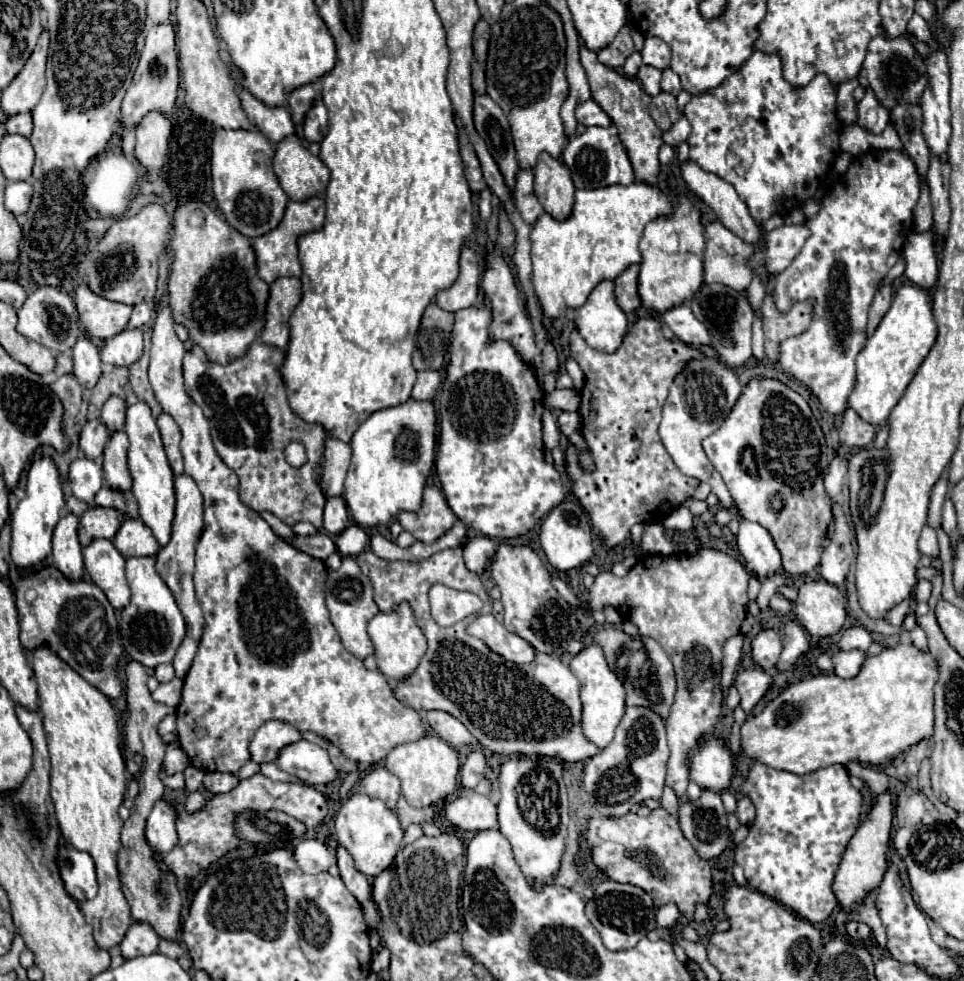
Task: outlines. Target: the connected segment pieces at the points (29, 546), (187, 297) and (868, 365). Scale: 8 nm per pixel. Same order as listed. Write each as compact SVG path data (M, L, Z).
M39 458L31 464L27 474L27 496L21 500L11 514L11 528L13 528L13 540L11 540L11 560L17 568L29 570L37 568L45 562L45 558L51 554L51 536L53 528L61 518L61 512L65 508L65 496L59 480L59 472L49 458Z
M189 200L173 214L173 234L167 242L167 250L173 250L173 262L169 266L167 294L175 322L189 330L193 344L201 346L211 362L229 364L245 354L251 342L265 328L265 310L269 298L269 284L257 276L257 258L251 240L233 230L225 218L199 200Z
M905 284L895 292L889 312L883 316L875 334L857 356L857 384L849 396L849 406L861 420L873 426L885 426L893 406L903 396L917 368L929 354L937 338L937 324L933 320L929 296L923 288Z

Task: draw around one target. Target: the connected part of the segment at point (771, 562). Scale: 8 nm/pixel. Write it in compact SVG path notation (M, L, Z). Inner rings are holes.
M743 522L739 530L739 552L747 560L747 568L759 576L759 580L781 570L781 554L771 534L760 524Z

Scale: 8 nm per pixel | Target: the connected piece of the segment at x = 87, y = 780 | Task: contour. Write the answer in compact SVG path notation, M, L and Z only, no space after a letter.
M41 646L33 652L33 672L39 686L39 704L43 710L43 726L47 734L47 746L51 756L51 798L55 804L55 814L61 826L63 838L81 852L87 852L97 868L97 882L99 892L93 900L83 902L81 910L85 914L87 924L93 928L95 942L109 950L117 946L125 932L131 926L131 914L129 904L121 892L119 882L119 868L117 868L117 854L123 848L121 846L121 826L123 820L119 818L119 806L123 804L123 796L127 792L127 778L125 778L125 760L121 758L119 748L119 724L117 714L109 702L107 696L103 696L97 688L87 684L75 670L71 670L55 652L51 652L47 646Z

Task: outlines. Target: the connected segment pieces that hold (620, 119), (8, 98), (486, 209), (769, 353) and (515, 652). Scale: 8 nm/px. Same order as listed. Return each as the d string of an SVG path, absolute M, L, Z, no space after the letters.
M581 46L581 64L587 72L587 80L591 86L591 98L609 114L609 118L615 122L615 126L619 128L621 140L627 148L627 154L631 158L633 170L637 180L655 184L657 182L657 174L659 174L659 158L657 158L657 150L663 144L661 140L661 130L657 128L657 124L653 122L653 118L649 116L649 100L651 96L645 94L645 90L641 88L639 82L635 82L635 78L623 76L607 66L603 66L597 60L597 54L591 52L587 46Z
M43 30L29 62L17 74L17 78L3 90L1 94L1 110L5 116L11 118L13 114L31 112L39 102L45 90L45 62L47 62L47 46L49 46L49 32Z
M485 188L481 192L481 198L479 198L479 216L481 216L483 222L487 222L487 218L491 216L491 196L493 196L491 190Z
M773 294L765 296L761 314L763 314L763 330L765 330L765 356L769 360L777 360L779 342L807 330L811 308L813 308L811 302L803 302L803 304L795 304L789 312L781 314L775 308Z
M493 614L477 616L469 624L467 632L475 638L481 638L493 652L497 652L499 656L503 656L509 662L529 664L535 658L533 646L529 646L529 642L525 642L517 634L505 630L505 626L501 622L497 622L493 618Z

